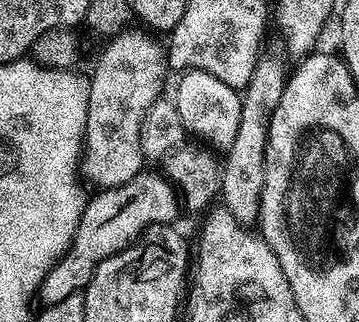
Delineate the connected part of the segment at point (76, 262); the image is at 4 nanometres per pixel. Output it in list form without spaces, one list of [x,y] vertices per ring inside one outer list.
[[[142,170],[135,178],[131,178],[131,182],[123,182],[118,188],[106,188],[98,191],[96,193],[98,196],[94,200],[92,197],[86,203],[71,246],[65,251],[60,262],[49,271],[44,283],[41,284],[39,300],[42,305],[63,302],[63,298],[76,292],[84,293],[85,287],[91,282],[99,264],[107,258],[119,254],[124,248],[130,248],[132,244],[137,243],[141,239],[141,234],[151,226],[174,223],[173,219],[177,216],[177,204],[179,208],[179,192],[160,171],[157,171],[158,173],[149,171]]]

